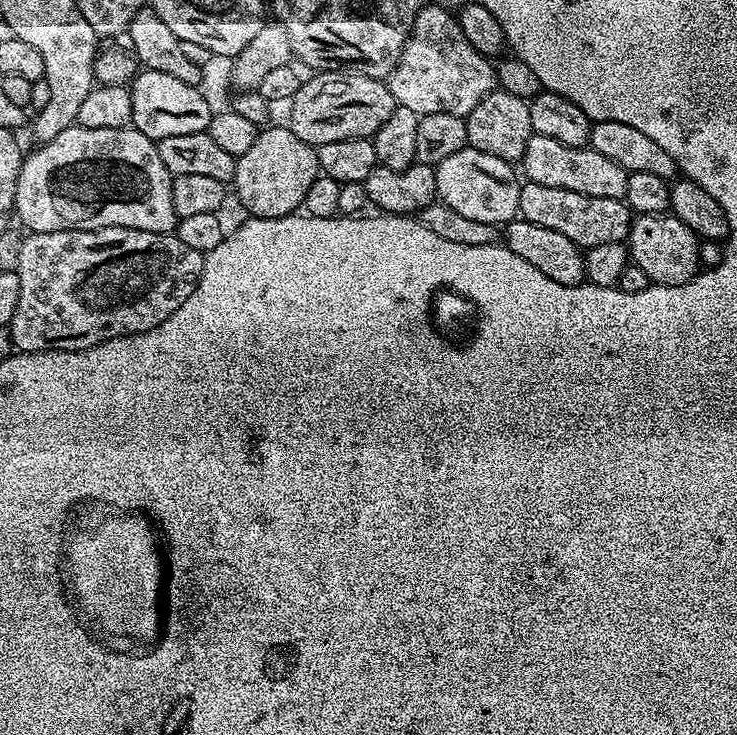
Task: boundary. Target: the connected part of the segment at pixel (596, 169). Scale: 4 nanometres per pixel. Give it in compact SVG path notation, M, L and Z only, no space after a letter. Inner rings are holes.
M533 135L530 142L526 142L526 154L522 161L523 175L527 183L538 186L550 186L562 190L574 190L574 194L590 194L590 198L618 198L623 200L626 194L628 171L618 162L598 154L590 146L571 148L562 146L555 138Z

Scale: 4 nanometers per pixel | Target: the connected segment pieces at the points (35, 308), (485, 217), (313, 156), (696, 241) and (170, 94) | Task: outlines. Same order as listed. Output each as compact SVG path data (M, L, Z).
M106 226L93 232L90 230L28 232L22 242L22 255L18 257L18 266L16 267L18 282L22 282L22 290L18 293L18 310L14 310L14 318L10 325L12 347L21 352L49 352L50 350L77 352L78 350L86 350L90 346L98 346L102 342L110 342L114 338L133 336L139 332L154 330L154 326L166 322L166 318L170 318L170 314L174 314L174 310L178 310L178 306L182 306L182 302L186 302L186 298L190 298L190 294L194 294L194 290L202 278L203 265L203 252L193 250L191 246L186 246L186 242L182 242L174 234L166 232L147 232L122 226Z
M469 147L463 148L462 150L458 150L458 154L450 154L450 158L446 158L446 162L442 162L441 164L435 165L437 197L439 197L439 199L446 206L450 206L450 210L458 210L458 214L462 214L462 218L474 218L474 222L486 222L487 224L495 224L497 226L507 225L508 221L517 219L518 213L520 211L520 185L522 183L522 180L521 180L521 177L518 175L518 172L517 172L518 177L516 177L516 172L512 168L515 168L515 167L513 167L513 165L511 163L509 163L509 161L503 160L502 158L494 158L494 154L482 154L482 150L478 150L477 148L469 148Z
M265 127L257 131L254 146L236 161L236 196L252 218L282 218L291 216L303 205L306 190L314 178L321 175L318 154L313 145L302 142L291 128Z
M646 214L636 216L628 231L627 246L631 263L642 266L646 278L662 286L682 286L696 277L701 271L700 237L695 236L677 216L671 214Z
M144 68L137 71L130 85L134 98L132 127L146 138L161 140L177 134L198 134L208 131L208 124L214 115L214 108L208 105L206 97L195 84L181 82L171 74L162 74L162 70Z

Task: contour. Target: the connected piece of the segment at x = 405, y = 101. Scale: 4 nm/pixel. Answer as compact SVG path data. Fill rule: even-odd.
M436 2L429 3L418 14L396 69L386 83L397 104L414 110L420 117L445 112L467 118L474 106L497 87L493 61L466 42L459 19Z

